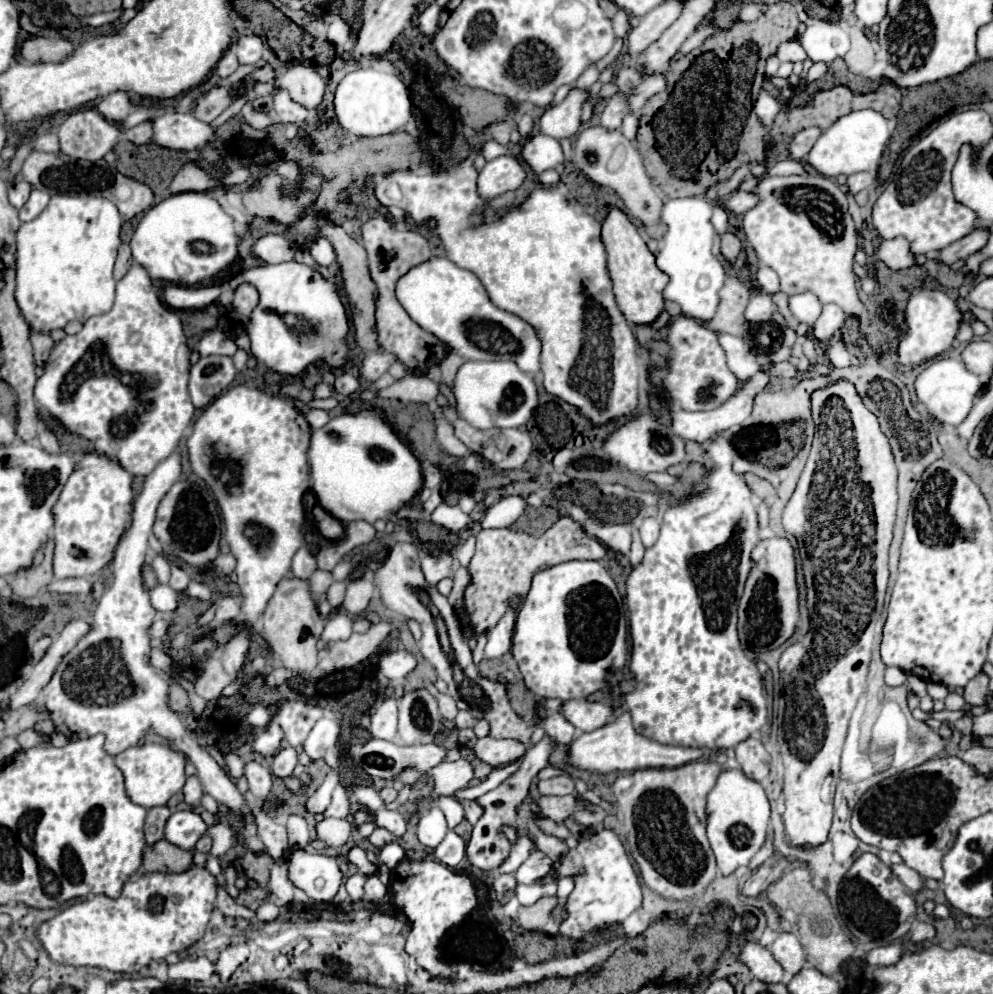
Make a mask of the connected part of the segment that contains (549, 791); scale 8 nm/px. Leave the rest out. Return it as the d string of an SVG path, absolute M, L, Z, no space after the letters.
M558 776L550 780L538 780L540 796L566 796L574 792L574 784L568 776Z

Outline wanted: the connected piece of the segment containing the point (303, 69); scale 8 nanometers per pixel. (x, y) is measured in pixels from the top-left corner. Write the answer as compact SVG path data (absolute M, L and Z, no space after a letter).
M308 58L290 62L278 84L290 92L292 100L304 104L306 108L320 106L326 90L324 78L318 74L314 62Z

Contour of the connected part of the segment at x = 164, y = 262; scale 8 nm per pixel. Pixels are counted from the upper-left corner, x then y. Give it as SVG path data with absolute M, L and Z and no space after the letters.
M182 192L162 200L144 214L130 240L134 260L146 266L152 278L178 282L182 286L202 284L204 280L212 280L224 274L238 258L238 244L240 244L240 234L236 232L234 220L224 212L224 208L218 204L216 198L212 198L210 192Z

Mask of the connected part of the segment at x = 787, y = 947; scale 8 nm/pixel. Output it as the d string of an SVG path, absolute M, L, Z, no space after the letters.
M796 932L778 934L778 938L772 944L772 952L774 952L774 958L782 964L782 968L790 976L796 976L806 966L806 952Z

